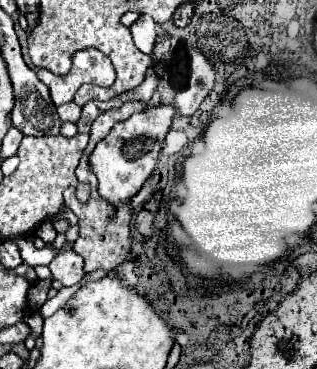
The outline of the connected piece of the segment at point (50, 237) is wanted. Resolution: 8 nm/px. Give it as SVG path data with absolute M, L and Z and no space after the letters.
M49 220L49 222L43 222L43 224L35 230L35 234L37 234L39 238L43 238L47 244L51 244L51 242L55 240L55 236L57 236L57 232L55 232L55 228L53 228L51 220Z

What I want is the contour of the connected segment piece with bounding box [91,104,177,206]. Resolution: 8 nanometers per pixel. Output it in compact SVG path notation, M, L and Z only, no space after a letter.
M167 104L149 106L143 112L137 112L131 118L115 124L111 134L95 146L95 150L91 154L91 170L95 172L95 176L99 180L97 188L99 188L101 198L105 198L109 204L117 206L141 190L145 180L155 170L157 158L159 158L159 148L163 148L165 136L171 128L175 114L177 114L177 110Z

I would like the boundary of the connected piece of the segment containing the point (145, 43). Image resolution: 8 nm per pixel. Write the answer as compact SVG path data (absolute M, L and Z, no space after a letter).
M139 16L139 20L131 26L131 36L133 36L133 42L135 46L143 52L143 54L153 54L153 48L155 48L155 38L157 38L157 32L155 32L157 24L151 16Z

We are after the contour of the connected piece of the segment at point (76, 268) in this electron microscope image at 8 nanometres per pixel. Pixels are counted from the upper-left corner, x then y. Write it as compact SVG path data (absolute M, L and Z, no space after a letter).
M67 250L67 252L61 252L51 264L51 274L55 280L59 280L63 286L73 286L77 284L85 272L83 272L83 258L73 252L73 250Z

